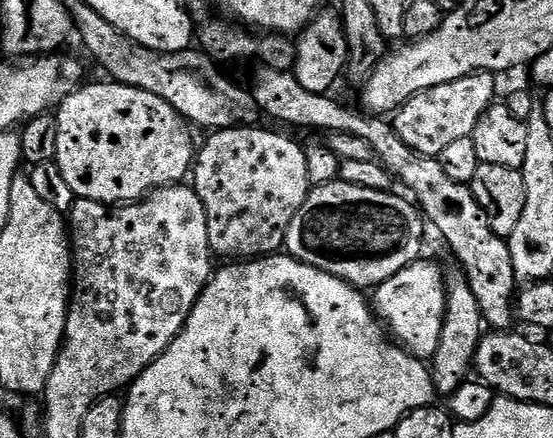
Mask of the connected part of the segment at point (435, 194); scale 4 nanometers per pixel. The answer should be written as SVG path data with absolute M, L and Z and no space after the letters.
M264 65L259 69L261 71L257 73L256 80L250 83L250 90L252 96L256 99L256 104L260 106L261 112L267 118L269 115L270 118L277 119L280 123L289 123L292 127L317 127L318 130L324 131L323 133L334 131L338 133L354 133L354 137L362 137L362 141L368 142L375 149L377 156L383 160L393 176L399 182L401 179L416 194L414 199L422 212L423 218L431 226L432 223L436 226L437 233L448 242L449 249L456 254L456 259L460 262L461 269L464 270L461 271L463 278L467 279L470 289L478 301L478 309L482 313L485 324L489 328L498 331L509 330L513 326L512 323L514 323L514 304L518 294L518 280L514 273L514 261L510 261L510 249L508 248L507 238L494 233L494 229L488 220L488 215L482 209L482 205L478 205L471 186L452 180L446 174L446 169L442 169L439 158L430 155L420 155L414 149L410 149L410 145L406 145L406 141L402 141L402 137L398 137L395 126L387 118L365 113L360 109L351 111L350 108L343 107L340 103L335 103L332 97L328 95L310 93L310 89L303 87L291 70L281 69L276 65Z

